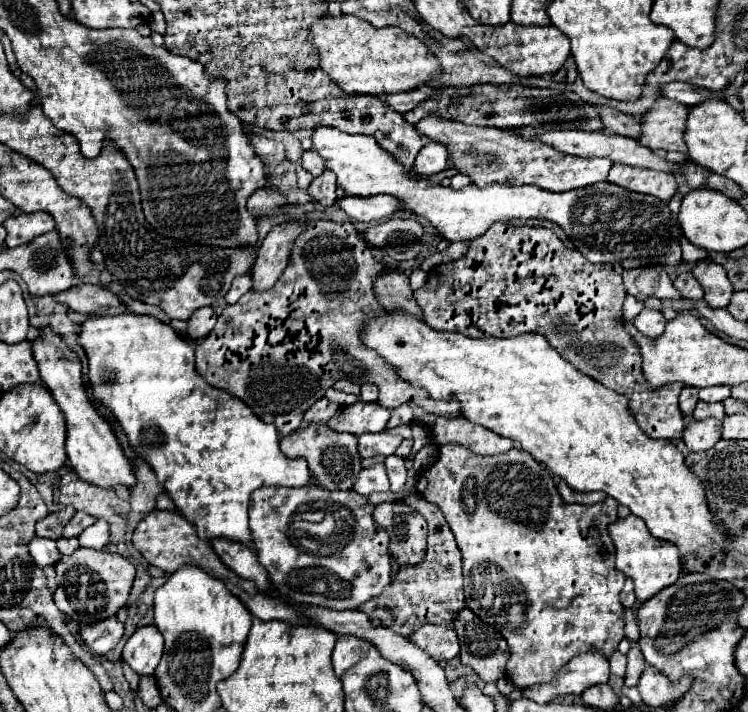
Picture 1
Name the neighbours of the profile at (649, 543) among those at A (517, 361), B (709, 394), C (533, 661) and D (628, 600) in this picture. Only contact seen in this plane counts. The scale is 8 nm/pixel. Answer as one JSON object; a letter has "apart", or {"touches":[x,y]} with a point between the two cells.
{"A":{"touches":[658,537]},"B":"apart","C":{"touches":[614,549]},"D":{"touches":[634,588]}}

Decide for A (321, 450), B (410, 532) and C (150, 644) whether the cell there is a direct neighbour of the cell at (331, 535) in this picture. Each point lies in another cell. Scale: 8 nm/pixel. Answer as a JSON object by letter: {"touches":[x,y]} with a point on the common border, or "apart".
{"A":{"touches":[333,490]},"B":{"touches":[383,529]},"C":"apart"}

